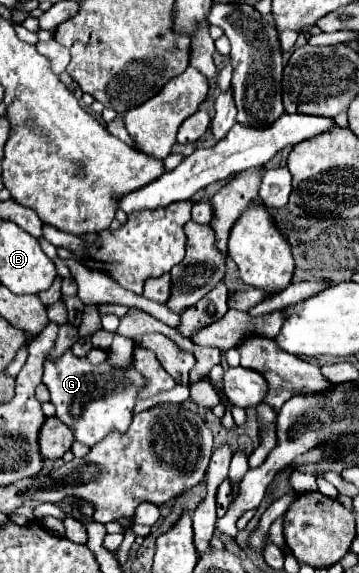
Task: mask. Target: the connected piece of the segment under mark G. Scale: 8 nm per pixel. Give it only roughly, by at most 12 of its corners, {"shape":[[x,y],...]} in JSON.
{"shape":[[66,351],[44,363],[56,417],[92,447],[124,433],[146,379]]}

